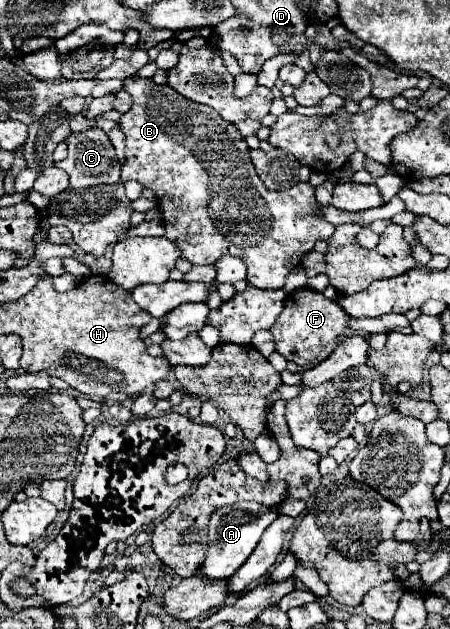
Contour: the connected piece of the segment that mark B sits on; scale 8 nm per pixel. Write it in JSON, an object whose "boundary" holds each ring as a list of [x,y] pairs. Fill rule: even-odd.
{"boundary":[[[131,76],[125,80],[125,90],[133,96],[133,106],[127,114],[123,114],[123,118],[119,120],[119,126],[121,130],[125,132],[127,136],[127,148],[125,148],[125,154],[127,154],[127,162],[125,166],[121,168],[121,180],[127,182],[127,180],[137,180],[139,184],[143,184],[145,188],[151,188],[155,192],[155,198],[159,202],[159,210],[163,212],[163,222],[165,222],[165,236],[169,240],[173,240],[177,244],[177,248],[181,250],[181,258],[189,260],[191,264],[213,264],[217,258],[225,256],[225,254],[233,254],[233,256],[239,256],[245,264],[247,264],[247,280],[257,286],[257,288],[283,288],[285,286],[285,278],[287,274],[301,264],[301,258],[303,254],[311,252],[315,242],[317,240],[329,240],[335,232],[335,226],[329,224],[327,220],[323,220],[321,216],[317,216],[315,208],[313,208],[313,202],[315,202],[315,188],[309,182],[298,182],[291,188],[283,190],[283,192],[273,192],[273,190],[267,190],[267,186],[261,182],[261,178],[257,176],[251,160],[249,160],[249,148],[243,140],[243,136],[237,132],[237,128],[229,122],[225,122],[217,112],[213,112],[213,108],[209,106],[201,106],[197,102],[191,102],[191,100],[185,100],[181,94],[177,94],[173,88],[169,88],[167,84],[163,86],[157,86],[153,80],[149,78],[139,78],[139,76]]]}

